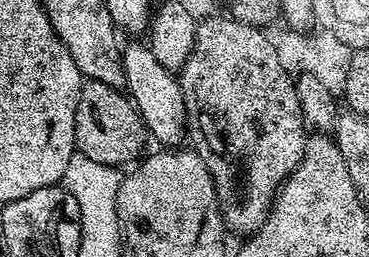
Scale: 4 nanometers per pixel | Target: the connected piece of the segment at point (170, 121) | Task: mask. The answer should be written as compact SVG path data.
M145 43L125 45L122 48L122 65L124 66L124 88L135 108L146 123L146 131L151 137L159 140L162 146L178 146L187 135L186 103L179 77L170 72L160 62L156 62L156 54Z

